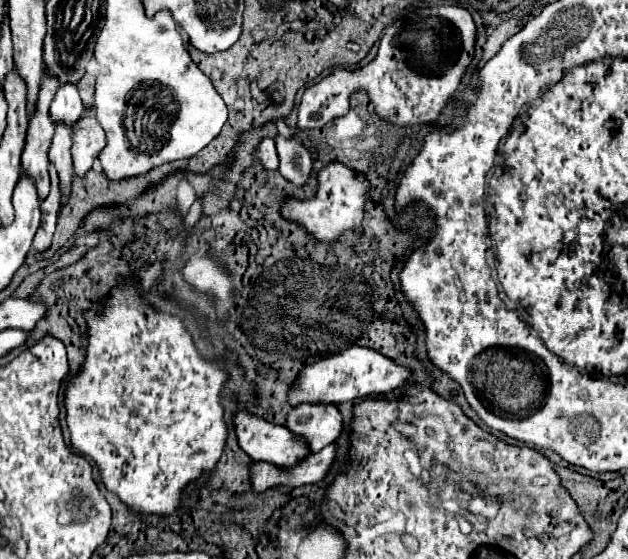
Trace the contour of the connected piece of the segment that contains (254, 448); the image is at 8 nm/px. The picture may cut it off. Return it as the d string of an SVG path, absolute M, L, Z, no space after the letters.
M235 410L233 424L241 450L255 462L261 460L275 466L291 466L309 454L305 442L293 438L285 426L271 424L247 410Z

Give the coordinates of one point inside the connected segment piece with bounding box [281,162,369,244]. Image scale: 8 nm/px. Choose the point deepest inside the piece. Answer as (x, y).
(338, 205)

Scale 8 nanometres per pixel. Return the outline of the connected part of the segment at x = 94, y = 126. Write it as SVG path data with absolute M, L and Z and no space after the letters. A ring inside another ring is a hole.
M85 110L81 122L77 122L77 130L73 130L73 164L75 176L85 176L93 162L97 160L99 152L105 148L105 134L95 120L95 110Z

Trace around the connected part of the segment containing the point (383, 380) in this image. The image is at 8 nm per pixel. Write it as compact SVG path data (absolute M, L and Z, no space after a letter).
M351 346L339 354L327 356L323 360L305 366L291 382L287 404L299 406L299 404L319 404L319 402L333 404L333 402L361 400L375 394L387 394L391 392L391 388L405 384L409 376L411 374L407 368L397 366L393 360L385 358L383 354L377 354L375 350L365 350L363 346Z

